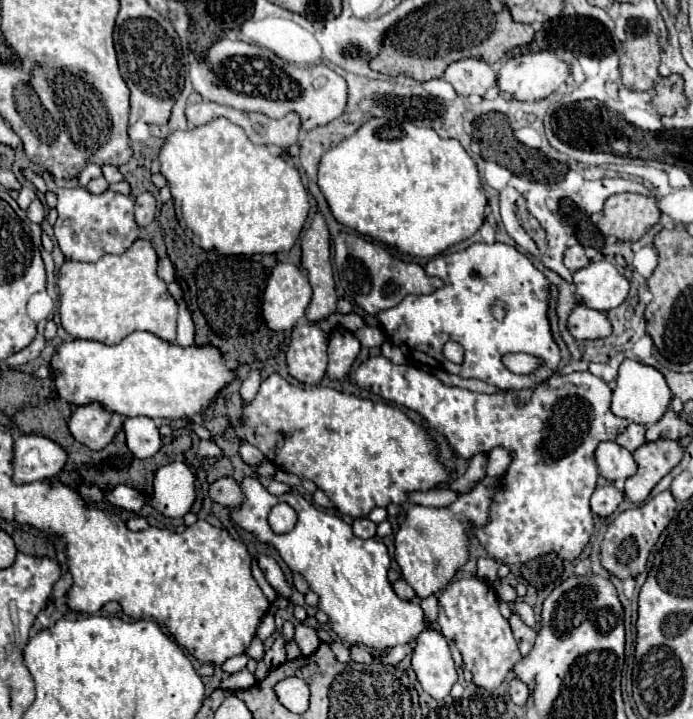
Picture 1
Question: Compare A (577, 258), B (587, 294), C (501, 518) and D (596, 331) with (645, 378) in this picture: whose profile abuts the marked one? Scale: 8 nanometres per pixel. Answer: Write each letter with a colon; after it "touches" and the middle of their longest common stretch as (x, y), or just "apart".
A: apart
B: apart
C: touches (611, 409)
D: apart

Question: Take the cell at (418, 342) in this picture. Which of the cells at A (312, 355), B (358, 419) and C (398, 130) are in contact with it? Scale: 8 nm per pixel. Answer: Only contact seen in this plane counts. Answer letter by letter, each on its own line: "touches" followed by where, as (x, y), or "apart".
A: apart
B: apart
C: touches (438, 254)

